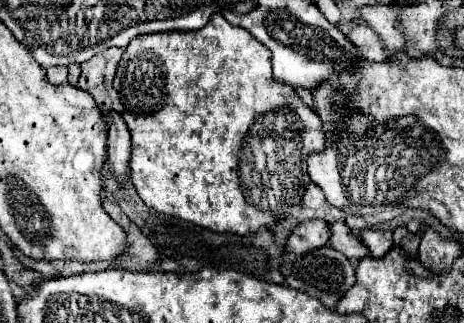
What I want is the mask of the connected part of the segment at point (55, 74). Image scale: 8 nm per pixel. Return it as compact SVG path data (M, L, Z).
M50 67L48 69L48 81L52 81L54 85L64 83L68 77L68 69L66 67Z

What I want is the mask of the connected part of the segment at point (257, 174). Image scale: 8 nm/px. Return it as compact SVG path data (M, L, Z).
M214 13L206 27L198 31L164 31L164 33L150 33L150 35L138 35L130 41L130 45L124 49L124 55L120 59L116 77L114 77L114 89L118 91L124 113L122 119L126 121L130 135L132 135L132 157L130 157L130 181L136 187L140 199L160 211L174 217L180 217L184 221L190 221L194 225L218 231L218 233L236 233L236 235L250 235L256 233L262 227L270 227L278 221L278 217L286 219L294 207L302 205L302 195L310 183L308 171L306 171L306 159L308 153L324 151L326 135L322 131L322 121L318 115L296 95L296 91L290 85L278 83L272 77L272 65L270 65L270 53L260 41L256 41L250 33L246 33L242 27L230 25L220 13Z

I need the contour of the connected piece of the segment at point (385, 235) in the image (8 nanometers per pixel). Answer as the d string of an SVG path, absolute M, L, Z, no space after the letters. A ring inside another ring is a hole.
M364 229L358 233L360 241L368 245L372 257L384 257L392 247L392 231L378 231L378 229Z

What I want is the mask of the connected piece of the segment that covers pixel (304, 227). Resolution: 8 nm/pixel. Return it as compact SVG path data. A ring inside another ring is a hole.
M302 221L298 223L286 241L286 249L292 253L306 253L316 247L328 245L328 225L324 221Z

